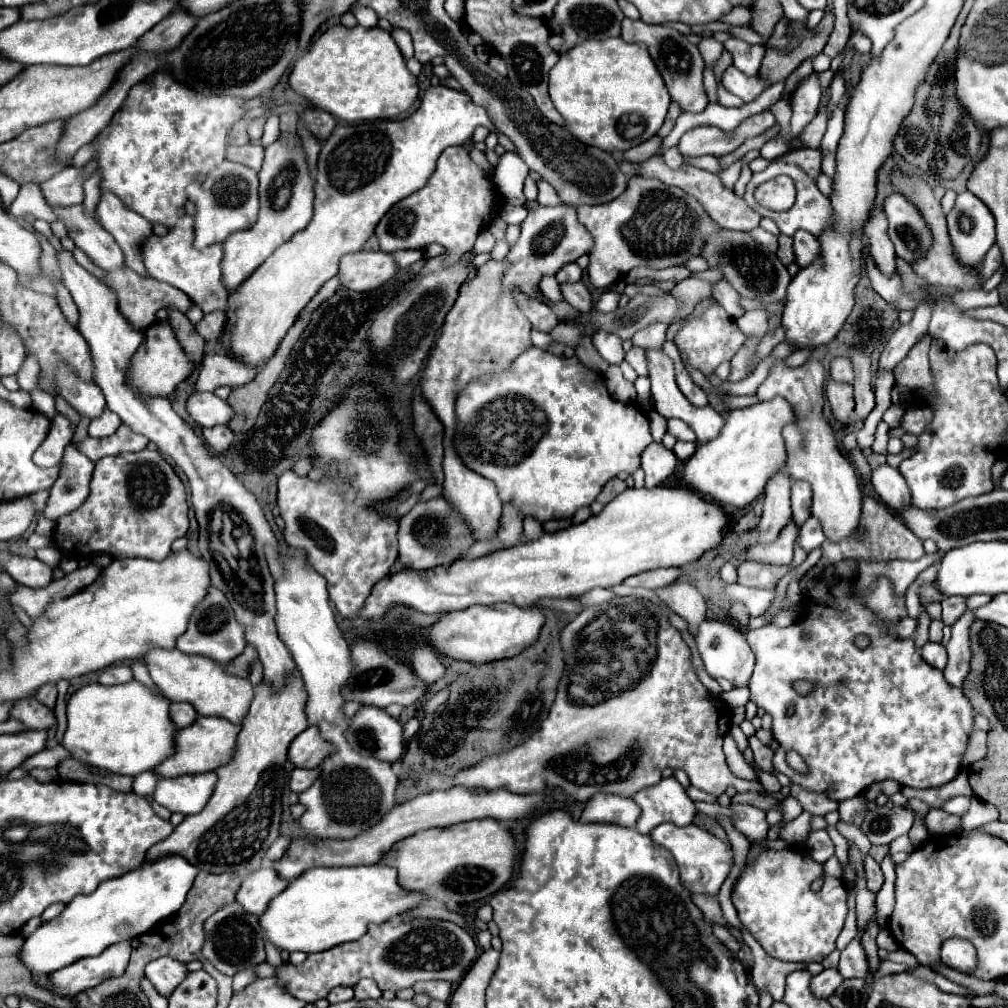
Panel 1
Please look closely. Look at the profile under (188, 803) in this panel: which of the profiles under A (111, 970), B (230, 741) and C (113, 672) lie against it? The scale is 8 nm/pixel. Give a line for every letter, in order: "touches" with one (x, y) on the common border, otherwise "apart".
A: apart
B: touches (186, 774)
C: apart

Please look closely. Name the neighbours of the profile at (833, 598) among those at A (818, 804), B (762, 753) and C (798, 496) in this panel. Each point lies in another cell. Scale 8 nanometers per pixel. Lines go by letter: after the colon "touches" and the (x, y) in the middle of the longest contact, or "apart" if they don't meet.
A: touches (815, 791)
B: touches (772, 762)
C: apart

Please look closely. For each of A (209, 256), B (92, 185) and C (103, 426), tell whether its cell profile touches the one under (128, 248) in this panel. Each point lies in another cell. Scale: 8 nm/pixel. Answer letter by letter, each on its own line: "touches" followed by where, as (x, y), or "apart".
A: touches (141, 256)
B: touches (97, 202)
C: apart

